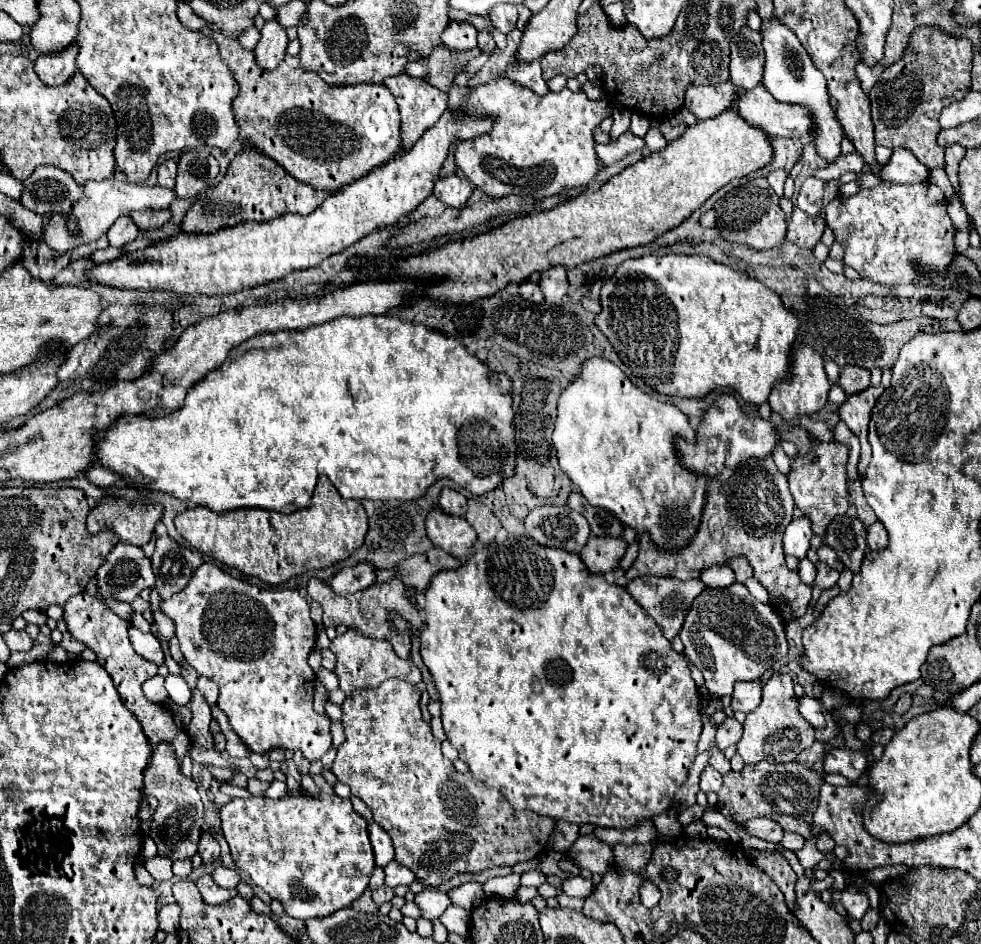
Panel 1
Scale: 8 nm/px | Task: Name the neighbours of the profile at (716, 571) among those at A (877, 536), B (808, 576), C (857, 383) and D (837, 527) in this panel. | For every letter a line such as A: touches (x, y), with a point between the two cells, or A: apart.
A: apart
B: apart
C: apart
D: apart

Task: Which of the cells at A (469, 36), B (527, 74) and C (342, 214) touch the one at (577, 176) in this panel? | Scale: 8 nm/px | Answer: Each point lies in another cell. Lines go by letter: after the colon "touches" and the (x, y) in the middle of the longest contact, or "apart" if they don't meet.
A: apart
B: touches (526, 86)
C: touches (478, 114)

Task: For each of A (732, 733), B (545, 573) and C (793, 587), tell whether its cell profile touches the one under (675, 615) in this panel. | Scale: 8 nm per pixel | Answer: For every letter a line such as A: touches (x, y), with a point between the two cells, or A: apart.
A: apart
B: touches (647, 613)
C: touches (664, 576)

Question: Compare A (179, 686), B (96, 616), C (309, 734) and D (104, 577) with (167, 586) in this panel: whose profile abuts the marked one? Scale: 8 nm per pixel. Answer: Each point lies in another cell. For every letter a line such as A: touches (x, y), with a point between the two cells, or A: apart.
A: apart
B: apart
C: touches (185, 584)
D: touches (153, 572)

